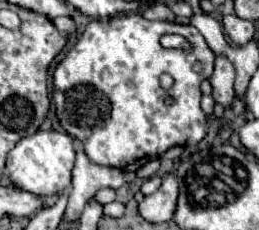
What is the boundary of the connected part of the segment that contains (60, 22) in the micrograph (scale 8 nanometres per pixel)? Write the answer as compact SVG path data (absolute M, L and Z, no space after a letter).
M55 17L53 19L53 25L61 31L61 33L75 33L77 31L77 25L71 17Z

